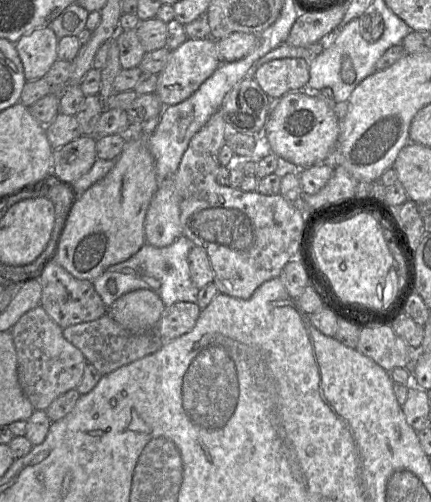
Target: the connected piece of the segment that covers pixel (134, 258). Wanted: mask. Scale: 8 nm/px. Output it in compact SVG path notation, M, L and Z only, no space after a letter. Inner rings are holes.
M181 235L171 245L166 247L157 248L145 243L130 258L108 267L91 282L107 309L117 298L137 289L152 290L161 298L165 306L171 306L176 302L197 303L199 289L190 278L188 263L188 256L192 246L192 241L184 235ZM110 279L116 282L115 293L111 293L107 288L107 282Z

